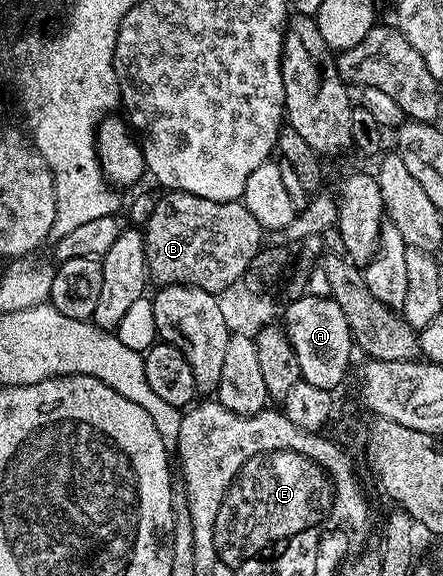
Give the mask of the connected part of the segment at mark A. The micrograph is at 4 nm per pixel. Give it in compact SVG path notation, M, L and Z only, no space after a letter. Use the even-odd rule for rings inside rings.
M304 294L288 301L283 327L295 354L299 358L301 379L319 386L319 390L333 392L345 380L349 372L349 355L355 352L353 335L342 310L329 296Z

